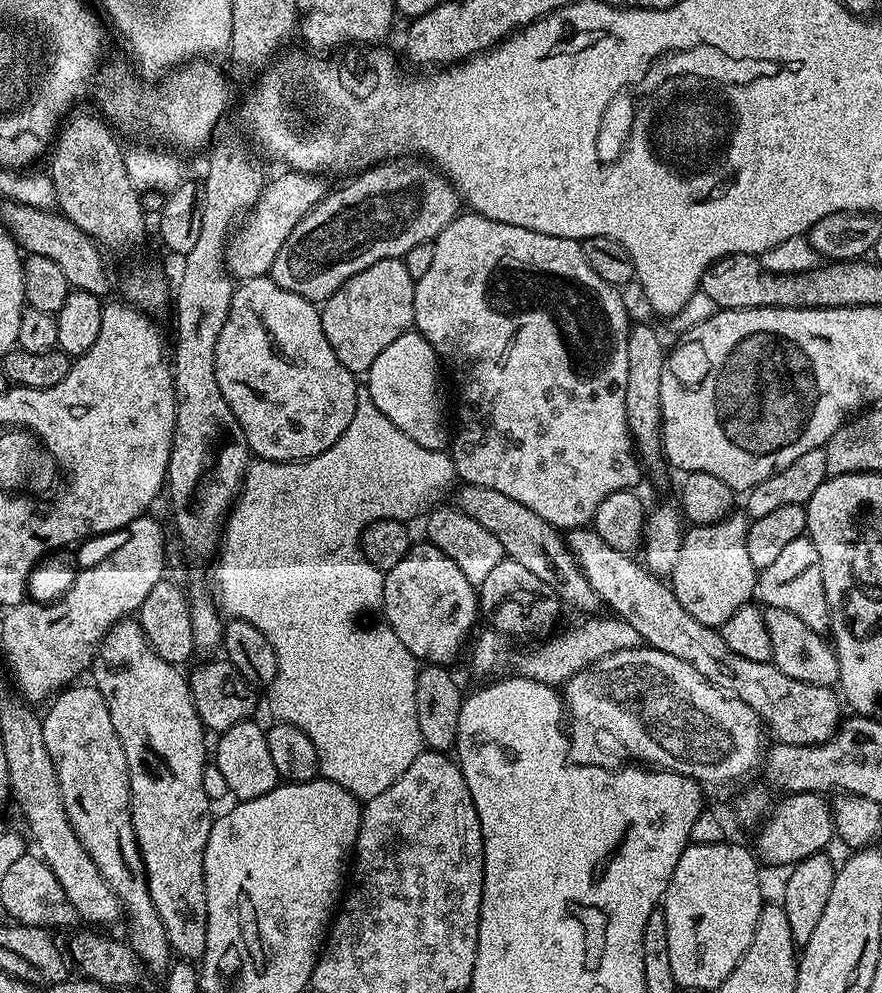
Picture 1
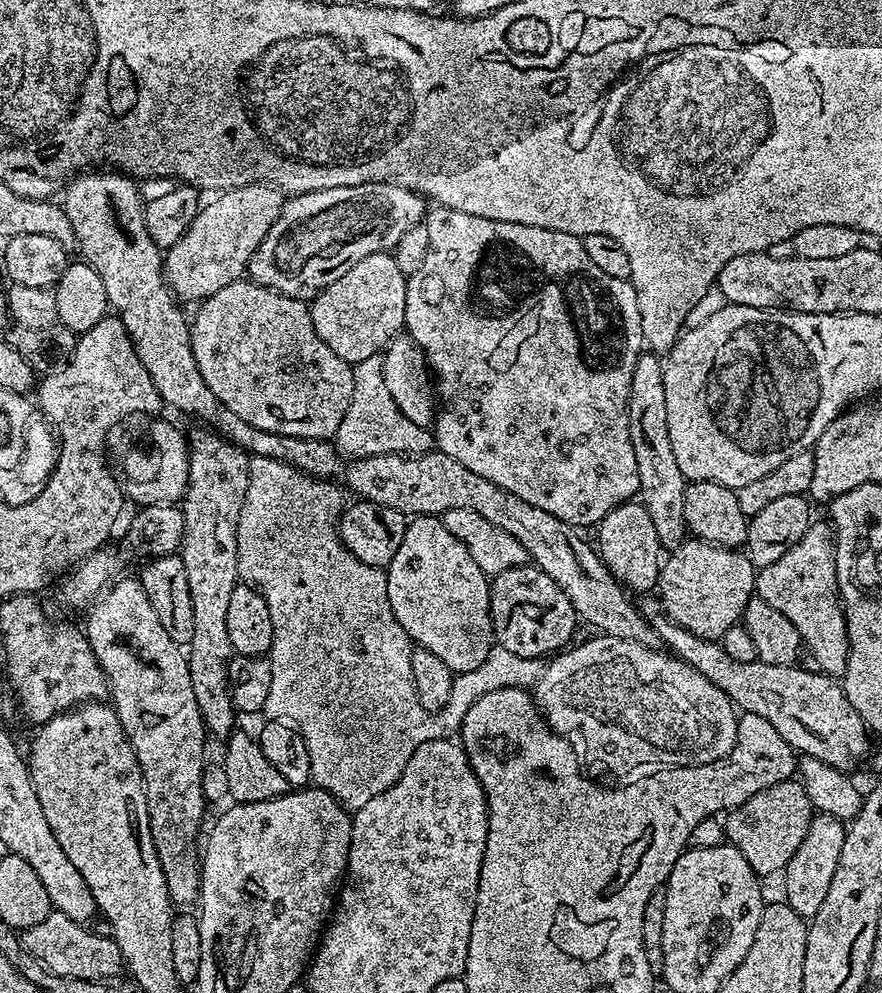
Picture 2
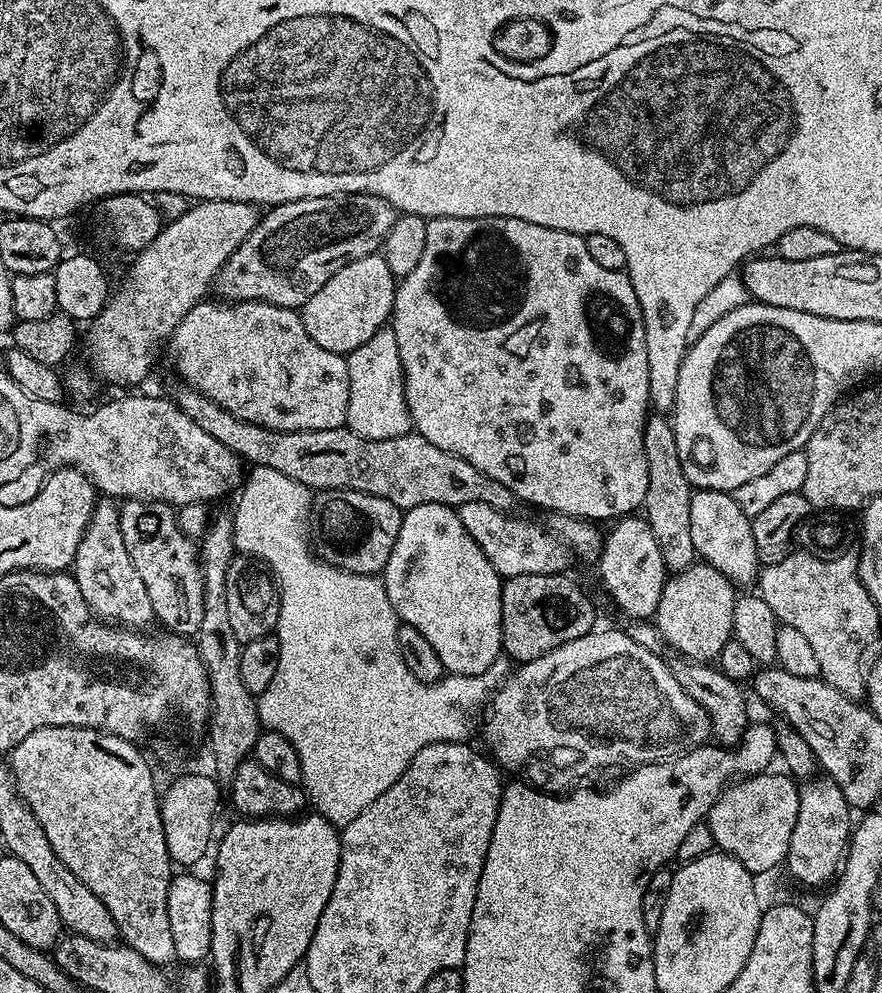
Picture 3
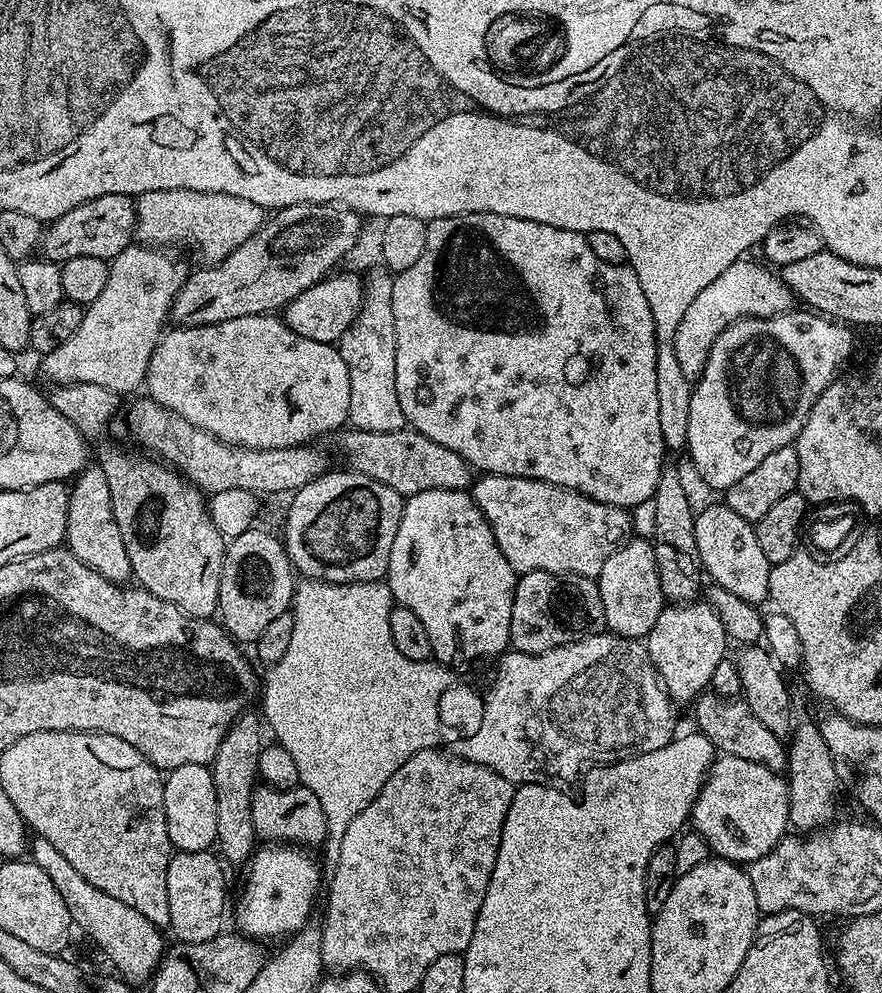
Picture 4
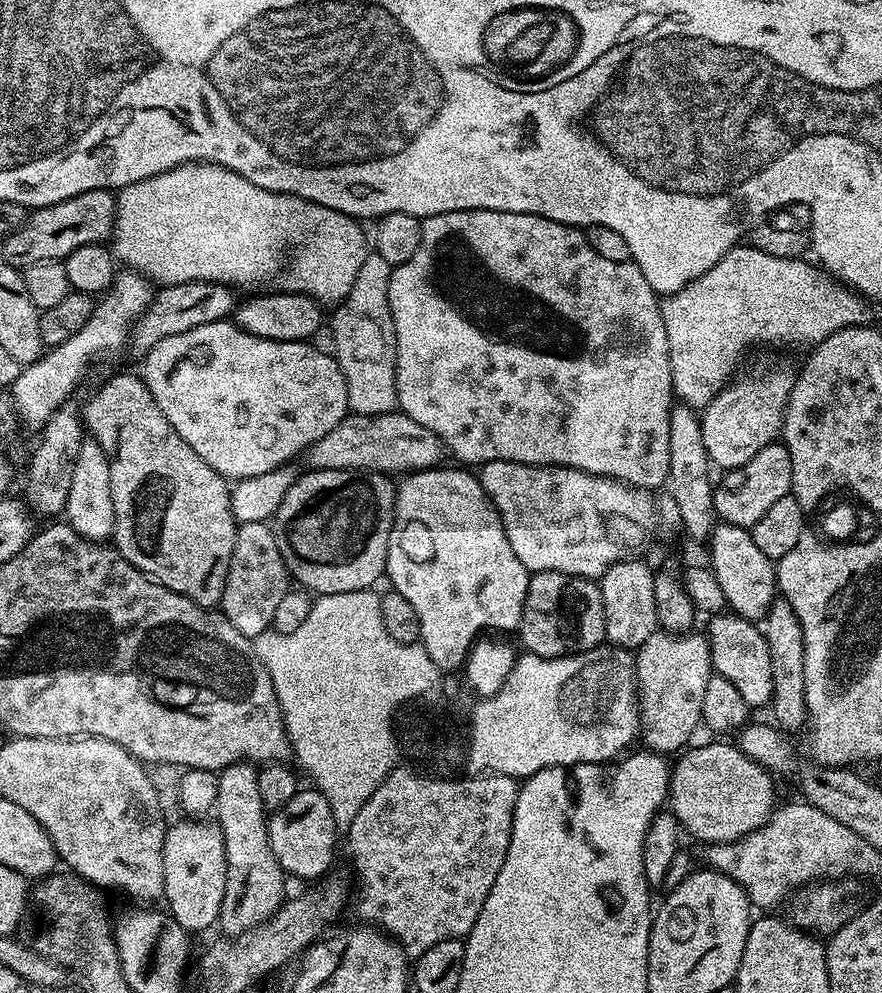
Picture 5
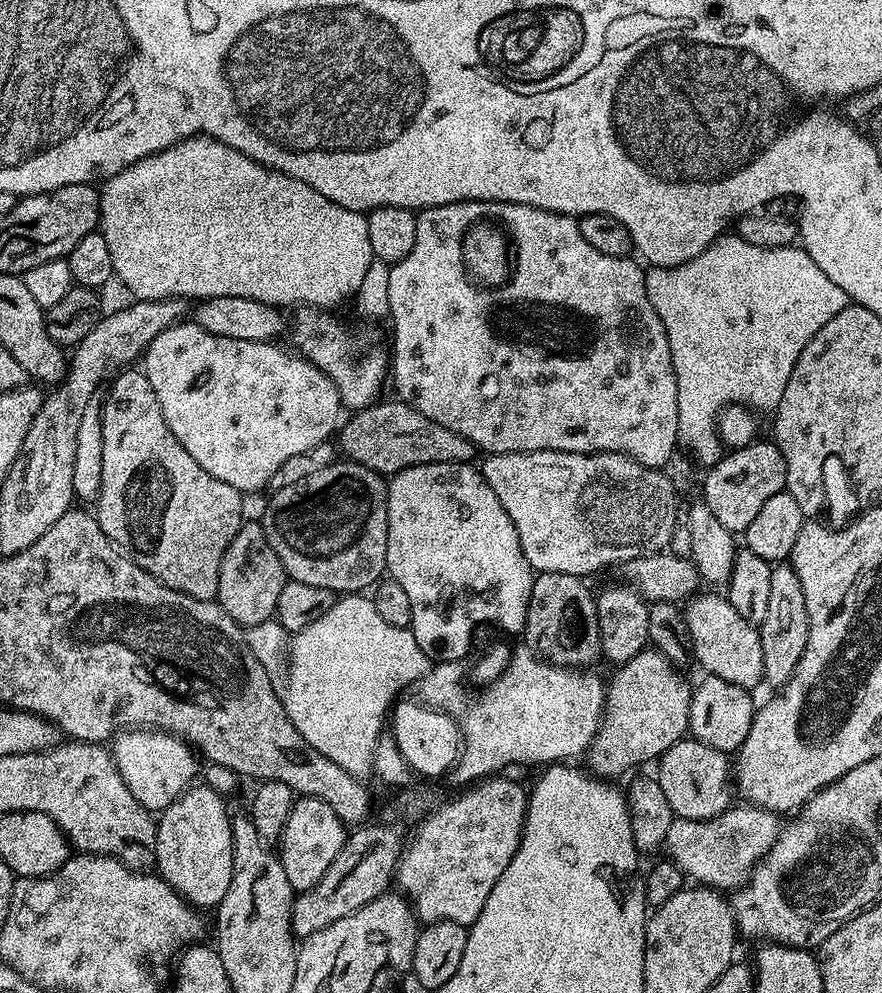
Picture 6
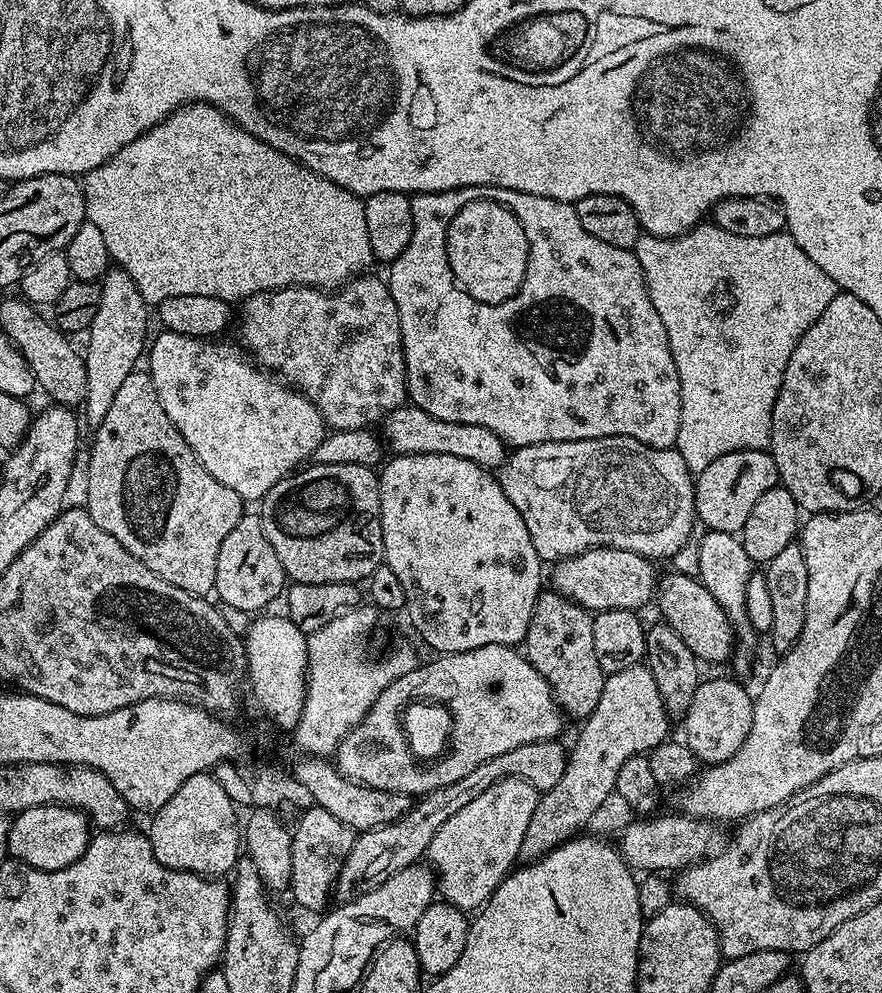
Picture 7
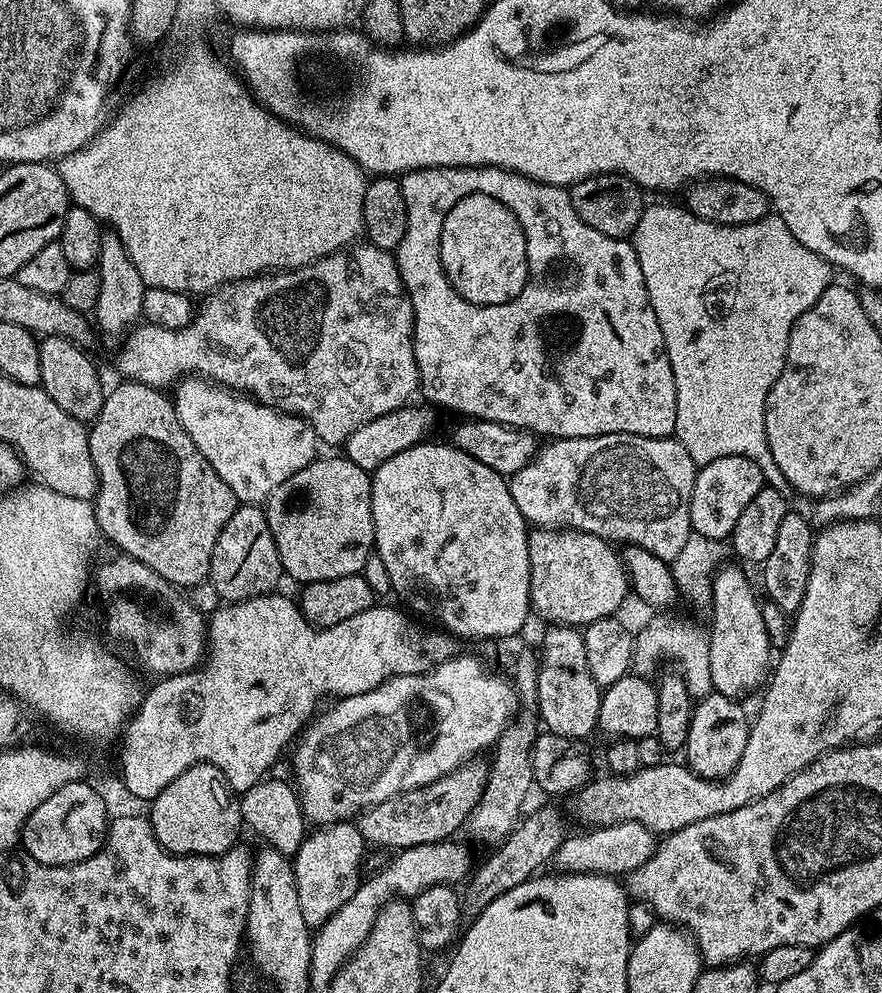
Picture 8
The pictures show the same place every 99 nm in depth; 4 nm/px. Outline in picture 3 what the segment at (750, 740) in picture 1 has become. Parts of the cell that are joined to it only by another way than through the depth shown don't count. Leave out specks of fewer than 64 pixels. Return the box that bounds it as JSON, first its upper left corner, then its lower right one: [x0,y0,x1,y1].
[484,630,712,794]

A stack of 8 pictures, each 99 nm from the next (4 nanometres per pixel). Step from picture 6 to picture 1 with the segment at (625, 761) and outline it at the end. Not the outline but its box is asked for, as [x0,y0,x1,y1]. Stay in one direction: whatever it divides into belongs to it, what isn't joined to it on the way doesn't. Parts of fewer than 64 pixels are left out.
[670,511,758,629]

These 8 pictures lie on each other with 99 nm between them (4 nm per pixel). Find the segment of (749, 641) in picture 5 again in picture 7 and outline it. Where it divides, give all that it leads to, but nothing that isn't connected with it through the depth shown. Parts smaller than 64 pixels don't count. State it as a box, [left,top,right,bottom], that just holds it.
[654,570,734,664]

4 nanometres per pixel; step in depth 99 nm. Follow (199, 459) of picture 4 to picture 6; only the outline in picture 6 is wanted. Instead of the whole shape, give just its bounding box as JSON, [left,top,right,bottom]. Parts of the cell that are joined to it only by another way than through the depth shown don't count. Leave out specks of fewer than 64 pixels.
[338,398,477,478]

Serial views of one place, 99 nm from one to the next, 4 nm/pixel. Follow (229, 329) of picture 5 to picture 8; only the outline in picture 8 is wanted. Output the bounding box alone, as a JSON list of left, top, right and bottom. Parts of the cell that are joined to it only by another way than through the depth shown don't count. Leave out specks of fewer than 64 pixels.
[174,375,313,501]

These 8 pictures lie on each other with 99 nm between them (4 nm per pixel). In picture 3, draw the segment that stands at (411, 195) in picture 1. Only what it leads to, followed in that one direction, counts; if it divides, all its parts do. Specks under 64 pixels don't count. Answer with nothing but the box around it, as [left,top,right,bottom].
[214,192,398,309]

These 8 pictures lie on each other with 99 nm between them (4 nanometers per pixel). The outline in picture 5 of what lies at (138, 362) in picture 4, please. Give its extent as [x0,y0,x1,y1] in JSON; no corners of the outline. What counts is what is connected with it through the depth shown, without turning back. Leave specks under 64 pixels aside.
[10,270,154,426]

